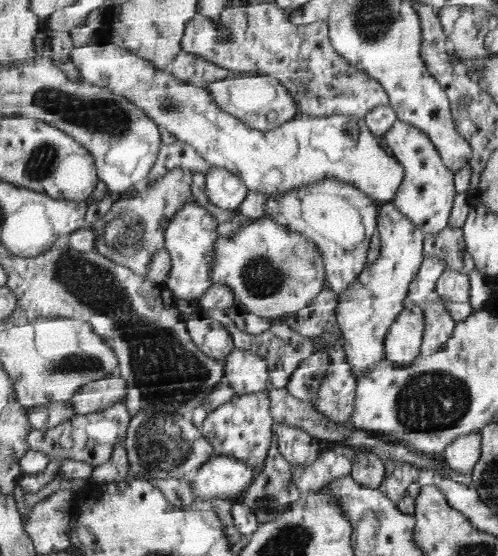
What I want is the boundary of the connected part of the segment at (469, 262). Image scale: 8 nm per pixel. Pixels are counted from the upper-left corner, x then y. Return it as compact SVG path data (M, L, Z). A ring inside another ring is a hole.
M448 226L438 234L425 234L425 257L440 257L446 260L446 268L456 269L470 275L475 269L475 260L464 239L461 228Z

